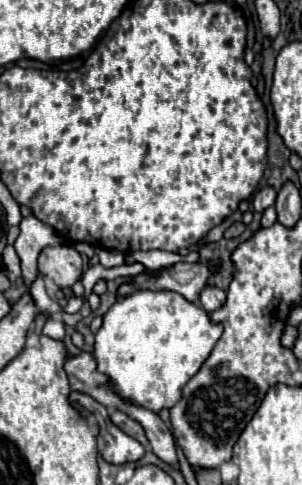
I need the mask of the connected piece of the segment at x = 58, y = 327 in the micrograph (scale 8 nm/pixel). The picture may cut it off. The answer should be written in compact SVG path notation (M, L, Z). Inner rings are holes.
M50 317L43 327L42 334L63 341L66 334L65 326L61 320Z

